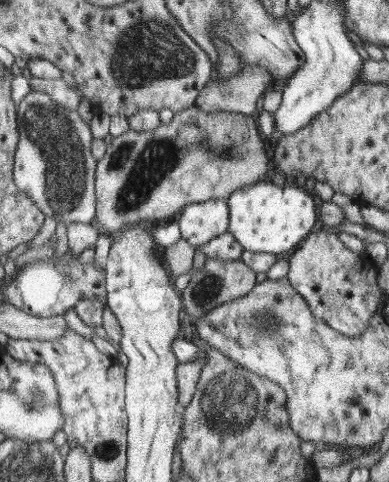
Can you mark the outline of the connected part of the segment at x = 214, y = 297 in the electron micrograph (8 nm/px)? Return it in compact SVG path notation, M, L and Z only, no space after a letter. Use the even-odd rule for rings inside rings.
M207 258L204 266L196 269L192 274L190 282L182 292L186 312L191 315L193 322L196 322L198 317L202 317L212 308L243 297L254 289L256 273L242 260L225 261L224 259Z

